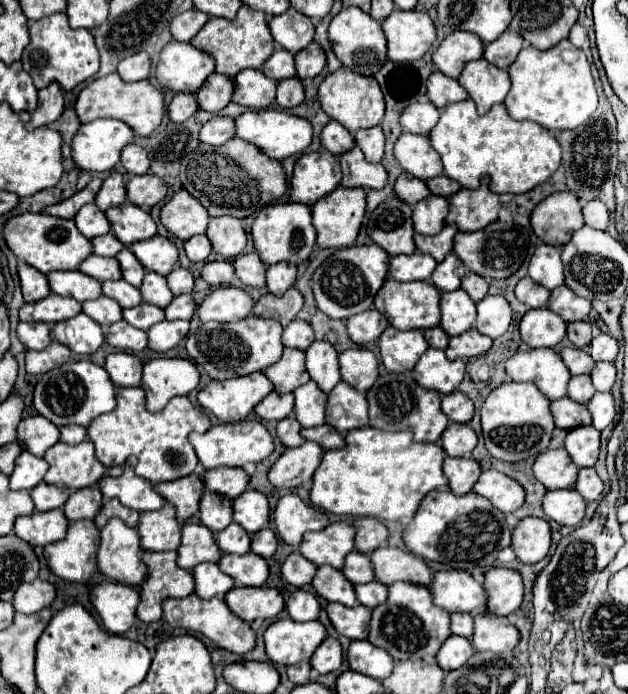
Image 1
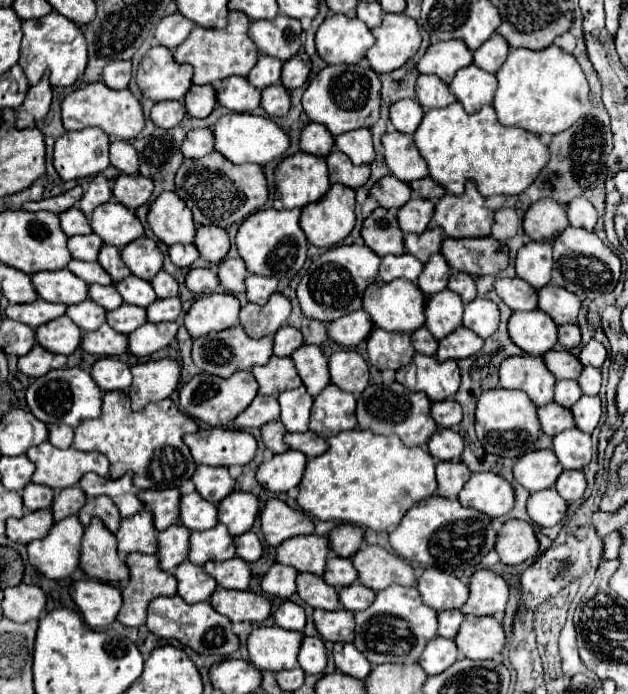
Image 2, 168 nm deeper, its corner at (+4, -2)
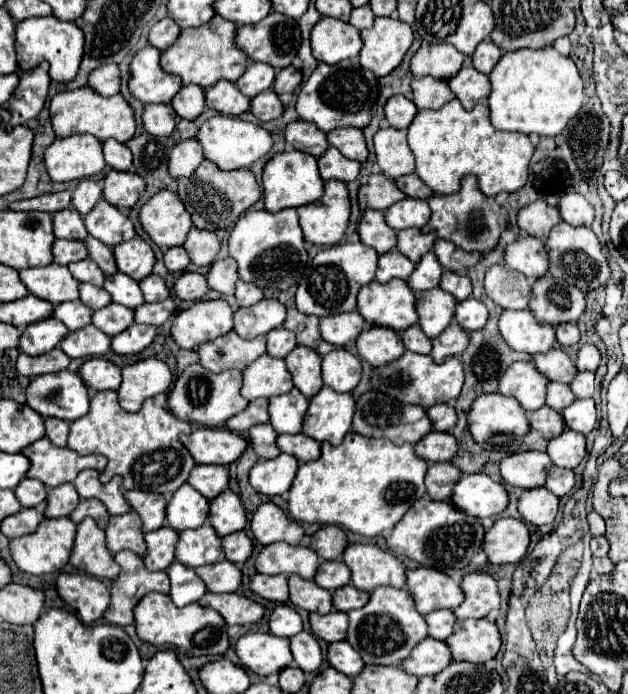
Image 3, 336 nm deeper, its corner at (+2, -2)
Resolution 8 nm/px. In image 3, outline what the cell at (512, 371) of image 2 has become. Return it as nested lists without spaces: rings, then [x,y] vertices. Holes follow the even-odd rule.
[[[515,361],[507,367],[499,381],[499,393],[517,397],[525,411],[535,411],[545,405],[547,377],[543,377],[531,361]]]

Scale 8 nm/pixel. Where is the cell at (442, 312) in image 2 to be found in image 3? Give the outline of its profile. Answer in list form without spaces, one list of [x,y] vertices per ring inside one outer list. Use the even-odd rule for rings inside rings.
[[[441,287],[429,289],[425,293],[417,295],[417,313],[419,313],[419,325],[427,337],[441,335],[455,317],[455,305],[457,299],[451,297]]]

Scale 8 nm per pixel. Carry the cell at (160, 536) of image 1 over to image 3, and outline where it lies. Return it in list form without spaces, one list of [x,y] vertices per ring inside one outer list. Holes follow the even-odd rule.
[[[129,511],[119,517],[111,517],[105,533],[107,533],[107,547],[111,549],[111,553],[129,549],[129,551],[145,557],[147,545],[143,539],[139,515],[135,511]]]

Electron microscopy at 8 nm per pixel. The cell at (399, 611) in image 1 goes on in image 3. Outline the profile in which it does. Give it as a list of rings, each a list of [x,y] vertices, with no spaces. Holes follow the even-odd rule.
[[[379,587],[371,593],[369,603],[363,609],[355,609],[349,613],[347,641],[367,665],[401,667],[411,649],[425,637],[429,637],[427,621],[421,613],[417,613],[413,595],[407,589]]]

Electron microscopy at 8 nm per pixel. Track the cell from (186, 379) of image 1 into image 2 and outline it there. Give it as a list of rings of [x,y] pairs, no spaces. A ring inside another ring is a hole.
[[[173,359],[147,361],[131,367],[133,383],[129,387],[131,409],[141,411],[149,401],[167,399],[179,383],[179,363]]]

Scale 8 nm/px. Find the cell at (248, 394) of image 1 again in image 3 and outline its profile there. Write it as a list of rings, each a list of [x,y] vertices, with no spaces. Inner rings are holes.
[[[189,365],[179,375],[169,393],[169,409],[175,417],[183,421],[199,423],[203,427],[223,427],[227,419],[241,413],[249,405],[249,401],[241,395],[241,387],[243,387],[243,373],[237,369],[223,371],[217,375],[201,365]]]

